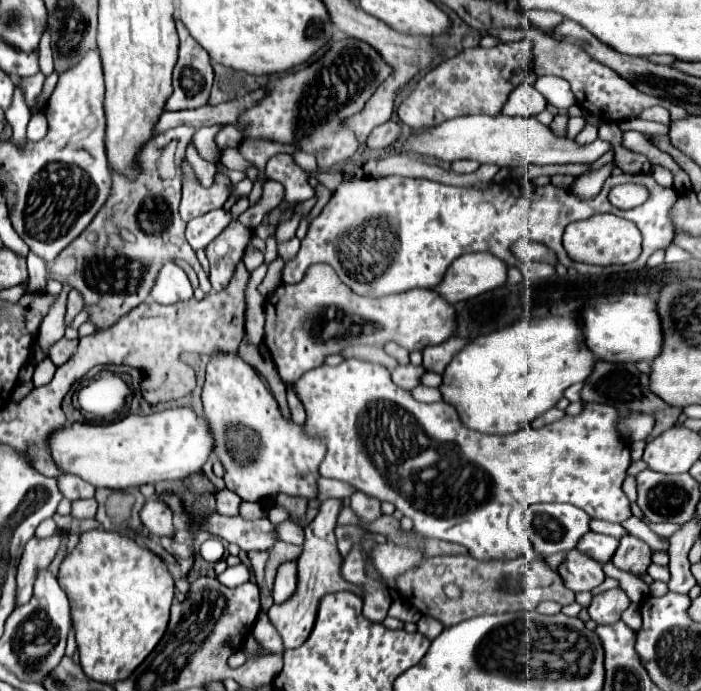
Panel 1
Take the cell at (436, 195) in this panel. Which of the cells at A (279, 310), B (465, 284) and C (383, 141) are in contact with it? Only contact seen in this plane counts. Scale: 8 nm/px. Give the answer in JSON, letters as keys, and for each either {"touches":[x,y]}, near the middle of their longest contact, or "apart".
{"A":{"touches":[350,287]},"B":{"touches":[471,252]},"C":"apart"}

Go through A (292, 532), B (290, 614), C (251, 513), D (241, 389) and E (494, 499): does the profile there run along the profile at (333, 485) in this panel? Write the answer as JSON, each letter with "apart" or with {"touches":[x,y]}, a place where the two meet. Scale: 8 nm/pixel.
{"A":"apart","B":{"touches":[334,497]},"C":"apart","D":{"touches":[318,487]},"E":{"touches":[341,480]}}

